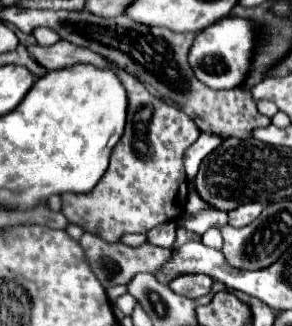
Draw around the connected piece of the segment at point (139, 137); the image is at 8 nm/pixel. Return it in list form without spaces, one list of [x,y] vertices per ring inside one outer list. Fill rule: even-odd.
[[[116,68],[114,72],[128,92],[128,122],[124,136],[112,150],[110,168],[90,192],[62,194],[62,214],[68,222],[106,242],[118,242],[124,234],[146,234],[150,228],[174,222],[184,214],[190,188],[182,158],[186,148],[200,136],[196,124],[184,112],[152,96],[128,72]],[[124,218],[128,226],[124,226]]]

